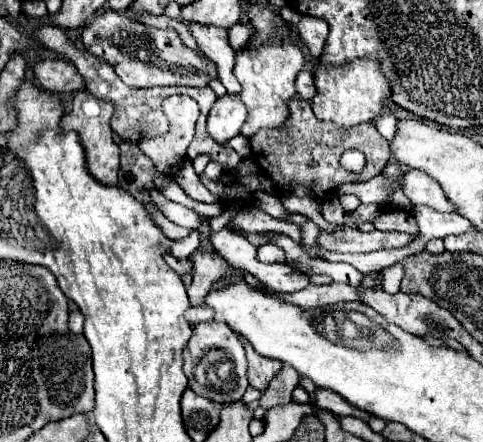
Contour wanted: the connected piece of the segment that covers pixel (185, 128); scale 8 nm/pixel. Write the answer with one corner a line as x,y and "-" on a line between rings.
169,96
169,98
165,98
163,110
165,110
165,114
169,118
169,132
163,134
163,136
157,136
157,138
143,138
139,142
139,150
145,156
149,156
153,160
155,168
157,168
155,188
163,188
165,184
169,184
173,180
171,178
171,166
179,160
179,156
185,156
185,150
191,144
193,134
195,134
195,120
199,116
199,106
189,96

